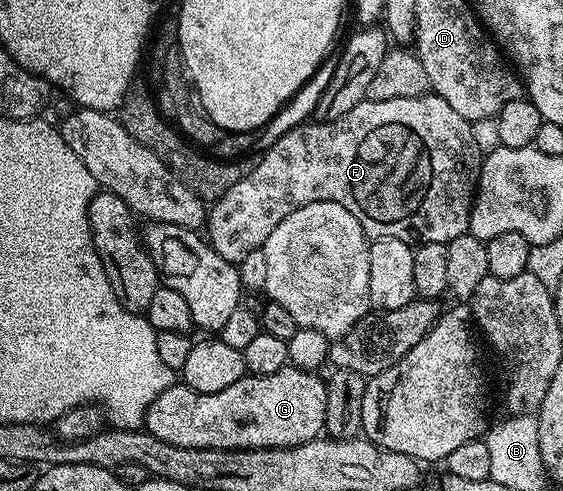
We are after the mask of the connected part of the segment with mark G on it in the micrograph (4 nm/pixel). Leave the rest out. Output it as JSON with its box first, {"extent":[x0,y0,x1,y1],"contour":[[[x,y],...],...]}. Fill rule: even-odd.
{"extent":[145,365,327,449],"contour":[[[284,365],[271,375],[240,377],[223,391],[200,393],[190,385],[175,383],[151,403],[145,412],[145,432],[171,443],[175,447],[199,447],[200,449],[286,449],[302,445],[322,436],[327,415],[327,384],[317,378],[316,372],[298,369],[296,365]]]}

